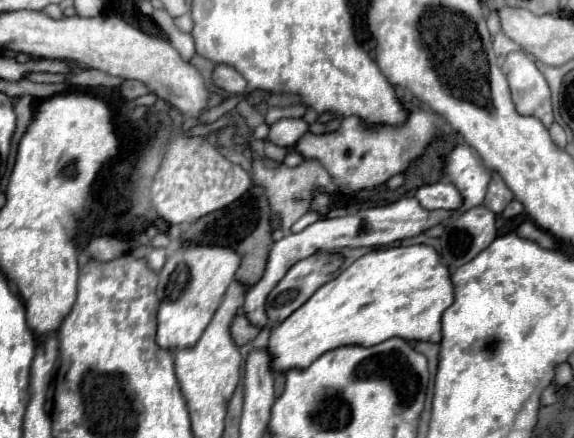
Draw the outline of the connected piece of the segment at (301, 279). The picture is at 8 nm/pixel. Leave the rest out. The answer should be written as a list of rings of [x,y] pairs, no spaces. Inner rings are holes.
[[[317,253],[313,257],[307,257],[307,259],[299,261],[299,263],[295,263],[267,297],[265,309],[267,309],[269,323],[279,325],[281,321],[285,321],[285,317],[289,317],[293,311],[297,311],[321,285],[325,285],[331,279],[331,273],[337,271],[341,263],[343,263],[343,257],[327,255],[327,253]]]

